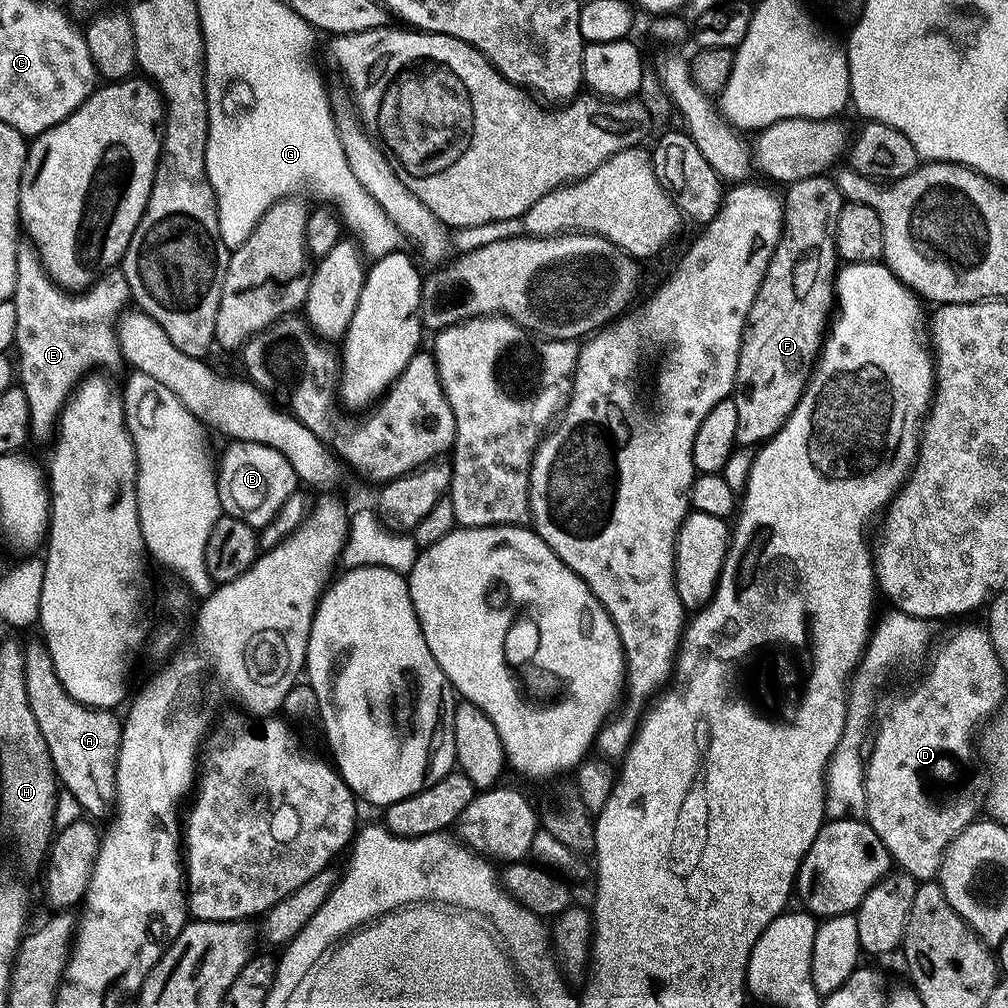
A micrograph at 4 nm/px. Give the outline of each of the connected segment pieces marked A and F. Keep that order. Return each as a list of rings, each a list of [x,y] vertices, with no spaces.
[[[30,642],[24,644],[24,665],[26,666],[26,690],[28,701],[32,707],[34,718],[38,722],[38,730],[42,730],[42,738],[46,738],[48,753],[56,771],[56,778],[61,789],[72,795],[72,800],[80,808],[85,808],[87,815],[107,817],[116,798],[116,763],[120,753],[121,717],[115,711],[106,708],[90,708],[79,704],[77,700],[62,686],[58,674],[54,670],[54,662],[43,643]]]
[[[821,174],[787,185],[783,197],[784,229],[780,231],[780,241],[770,258],[762,286],[758,286],[754,306],[750,306],[742,346],[738,350],[738,374],[734,378],[730,398],[734,406],[738,406],[736,442],[740,446],[763,444],[790,416],[808,385],[808,377],[812,374],[826,335],[826,323],[834,308],[834,285],[838,271],[836,227],[846,203],[844,195],[838,190],[835,179]]]

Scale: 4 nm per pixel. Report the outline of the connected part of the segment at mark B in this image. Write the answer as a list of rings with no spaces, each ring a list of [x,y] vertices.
[[[232,440],[229,448],[220,456],[220,468],[215,473],[216,493],[218,498],[227,498],[228,504],[236,500],[236,504],[272,504],[279,508],[292,492],[297,491],[298,481],[294,474],[294,466],[278,450],[266,446],[262,442],[246,442]]]

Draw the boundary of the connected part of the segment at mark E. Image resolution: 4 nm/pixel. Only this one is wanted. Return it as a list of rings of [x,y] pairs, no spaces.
[[[25,242],[16,249],[16,285],[11,300],[18,310],[18,330],[14,348],[15,351],[20,351],[18,380],[29,402],[30,436],[33,441],[51,441],[58,431],[60,414],[80,381],[93,370],[112,370],[108,368],[116,368],[122,364],[118,321],[130,304],[128,283],[123,271],[113,270],[103,273],[88,291],[73,294],[61,288],[49,276],[48,269],[44,267],[35,247]]]

